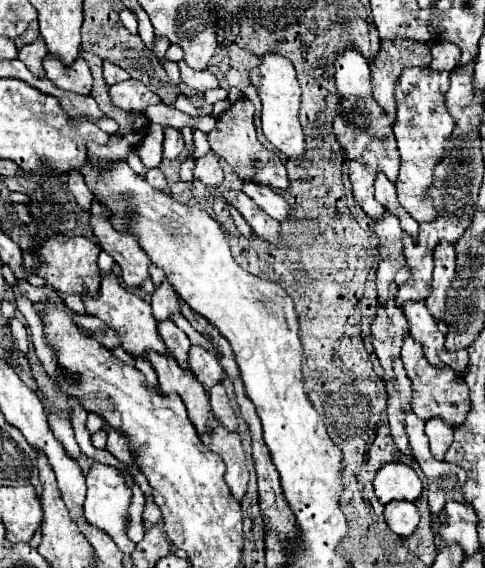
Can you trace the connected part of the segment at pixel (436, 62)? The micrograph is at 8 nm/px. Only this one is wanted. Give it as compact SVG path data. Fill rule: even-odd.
M437 43L431 47L431 55L433 55L431 67L435 71L453 71L459 63L461 51L453 43Z

